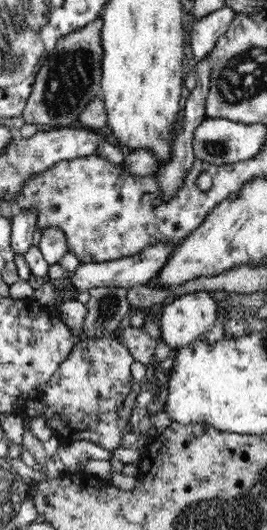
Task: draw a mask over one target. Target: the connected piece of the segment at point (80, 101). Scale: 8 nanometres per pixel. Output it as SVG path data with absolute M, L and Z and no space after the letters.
M97 18L57 40L54 49L44 56L35 73L32 92L22 117L29 124L48 124L54 128L78 125L83 109L100 96L102 79L102 20Z

